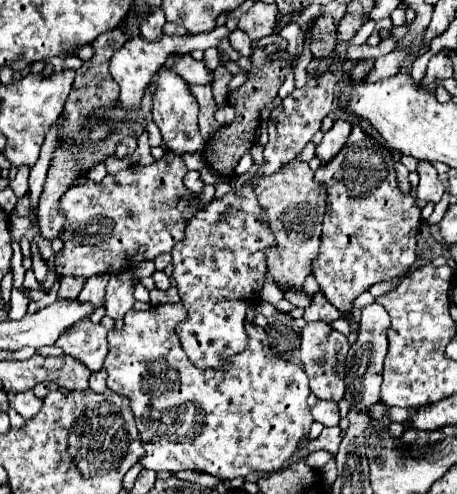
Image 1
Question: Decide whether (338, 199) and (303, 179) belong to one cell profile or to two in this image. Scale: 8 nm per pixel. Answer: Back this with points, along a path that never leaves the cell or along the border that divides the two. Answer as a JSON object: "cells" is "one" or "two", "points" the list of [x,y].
{"cells":"two","points":[[313,273],[313,265],[317,260],[320,247],[322,224],[328,207],[328,187],[325,183],[314,178],[314,172]]}

